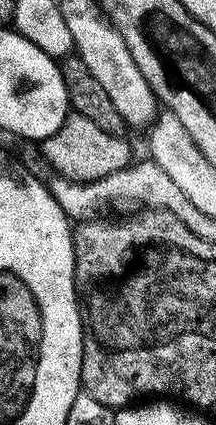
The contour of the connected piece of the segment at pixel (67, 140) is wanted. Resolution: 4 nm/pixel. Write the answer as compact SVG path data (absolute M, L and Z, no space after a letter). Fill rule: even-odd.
M73 112L60 132L40 143L39 154L53 170L54 175L60 178L71 182L98 182L134 165L133 150L125 142L127 141L124 137L109 135L94 121Z

